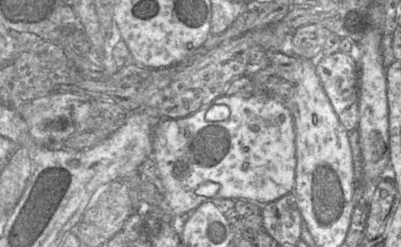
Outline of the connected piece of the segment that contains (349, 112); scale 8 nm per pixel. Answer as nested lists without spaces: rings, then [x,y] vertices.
[[[355,53],[321,55],[316,72],[339,121],[347,131],[359,123],[359,64]]]

